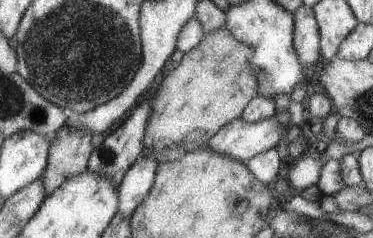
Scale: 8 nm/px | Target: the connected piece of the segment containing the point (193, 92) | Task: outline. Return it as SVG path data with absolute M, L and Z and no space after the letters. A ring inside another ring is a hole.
M229 26L206 34L203 41L183 55L181 63L169 72L160 85L153 84L147 97L153 96L153 111L148 123L143 154L153 156L156 162L182 158L187 152L197 151L217 136L223 126L240 118L248 105L258 96L260 81L252 70L251 58L255 48L238 40Z

